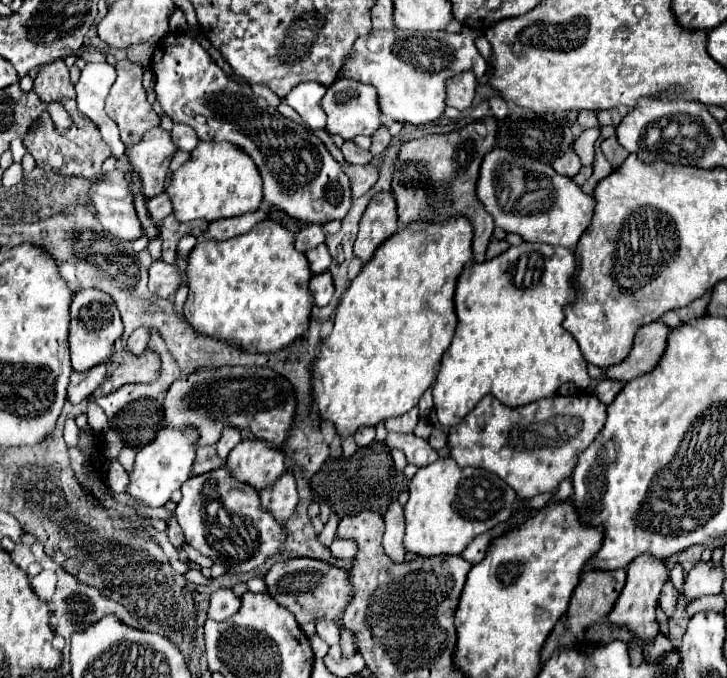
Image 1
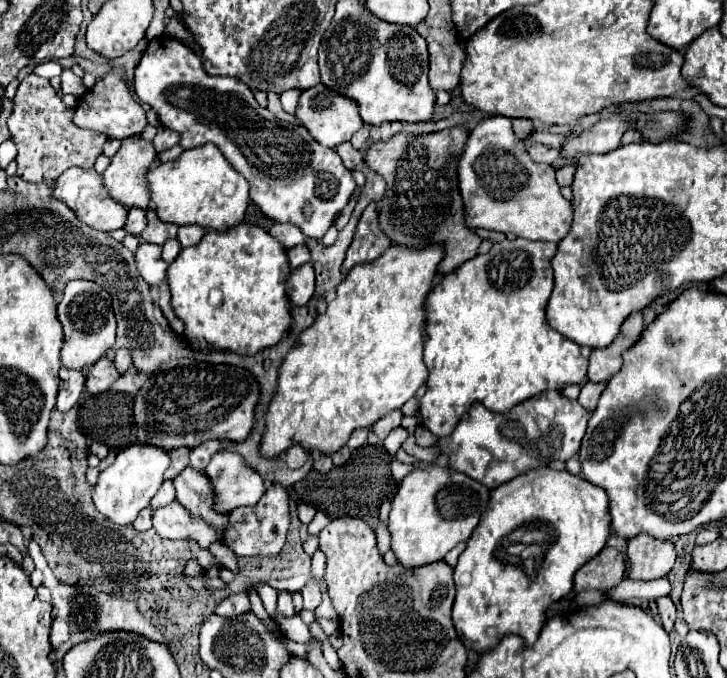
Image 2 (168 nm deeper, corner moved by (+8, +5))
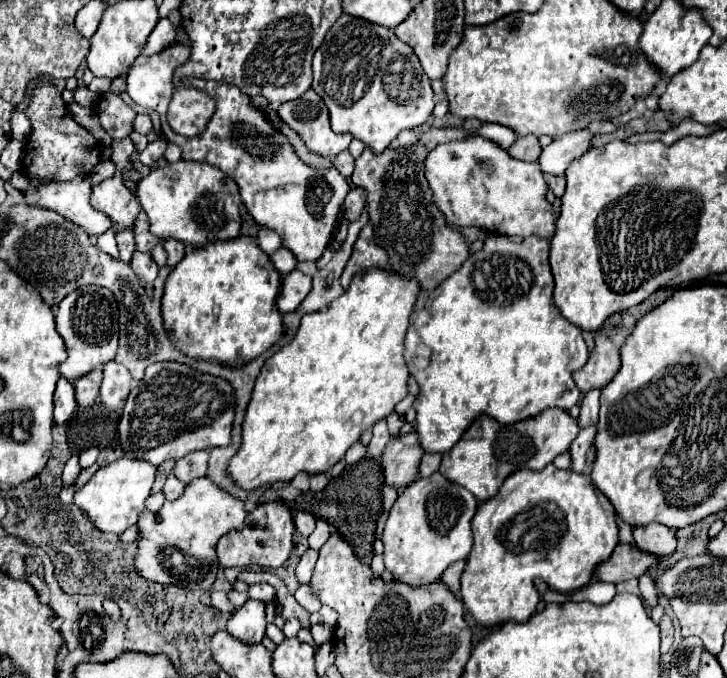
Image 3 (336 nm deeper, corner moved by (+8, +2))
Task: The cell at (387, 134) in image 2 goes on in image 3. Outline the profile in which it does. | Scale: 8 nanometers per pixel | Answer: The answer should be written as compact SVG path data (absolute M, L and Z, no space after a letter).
M415 130L401 131L396 139L390 144L391 148L411 147L419 142L418 133Z

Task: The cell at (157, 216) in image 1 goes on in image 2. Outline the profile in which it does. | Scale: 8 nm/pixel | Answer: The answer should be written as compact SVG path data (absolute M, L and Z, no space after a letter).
M130 208L128 210L128 222L126 222L126 230L130 232L130 234L140 234L142 230L144 230L144 226L146 226L146 218L144 218L144 214L146 214L146 210L140 210L140 208Z

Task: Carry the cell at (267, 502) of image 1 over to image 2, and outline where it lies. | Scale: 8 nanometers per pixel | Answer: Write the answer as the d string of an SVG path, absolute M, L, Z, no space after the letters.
M272 484L266 494L256 502L256 506L246 506L234 510L230 514L230 528L238 536L226 536L226 544L238 556L274 556L282 550L286 542L286 532L290 526L290 512L288 512L288 492L280 484Z

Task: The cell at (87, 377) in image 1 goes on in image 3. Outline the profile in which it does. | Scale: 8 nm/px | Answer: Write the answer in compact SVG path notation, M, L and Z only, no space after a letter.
M60 377L54 393L54 423L64 425L76 409L76 399L74 399L74 385Z

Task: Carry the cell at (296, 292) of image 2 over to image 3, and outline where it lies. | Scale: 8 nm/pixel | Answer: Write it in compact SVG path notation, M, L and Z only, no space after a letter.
M294 269L292 273L282 277L282 287L276 297L276 305L280 313L292 313L304 301L304 297L310 293L312 287L312 277L304 275L300 269Z

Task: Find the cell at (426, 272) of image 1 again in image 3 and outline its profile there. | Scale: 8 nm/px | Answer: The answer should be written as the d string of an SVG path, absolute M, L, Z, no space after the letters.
M368 269L358 273L348 291L332 301L326 311L302 317L296 337L272 355L256 377L242 423L242 445L226 467L226 473L238 487L254 491L272 483L288 483L298 473L326 473L358 441L364 429L370 429L378 419L386 419L394 411L394 405L408 395L406 381L410 373L404 361L404 335L416 295L416 279Z

